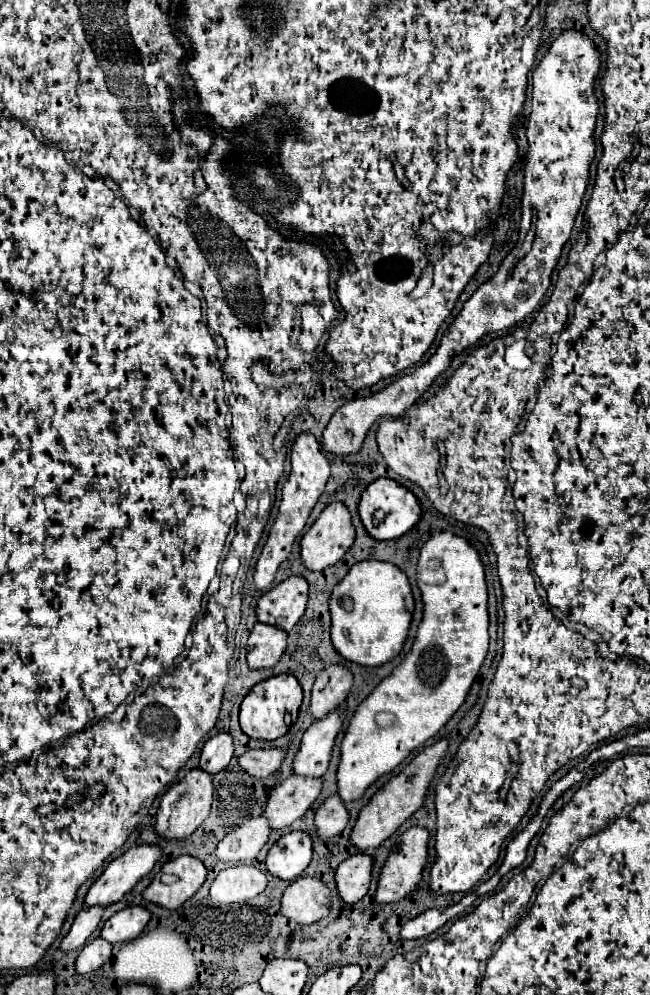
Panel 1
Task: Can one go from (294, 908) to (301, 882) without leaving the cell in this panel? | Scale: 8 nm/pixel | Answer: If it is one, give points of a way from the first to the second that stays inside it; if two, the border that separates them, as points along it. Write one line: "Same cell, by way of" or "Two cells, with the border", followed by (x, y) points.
Same cell, by way of (306, 895)

